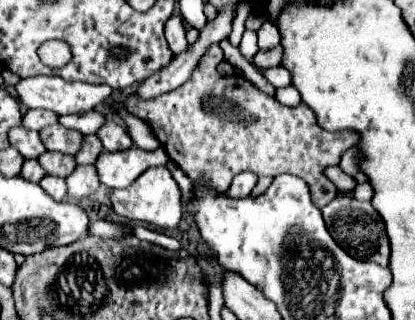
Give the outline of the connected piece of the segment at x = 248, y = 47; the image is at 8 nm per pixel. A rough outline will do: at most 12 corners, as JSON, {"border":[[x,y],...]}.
{"border":[[244,30],[240,52],[246,60],[258,52],[256,32]]}

